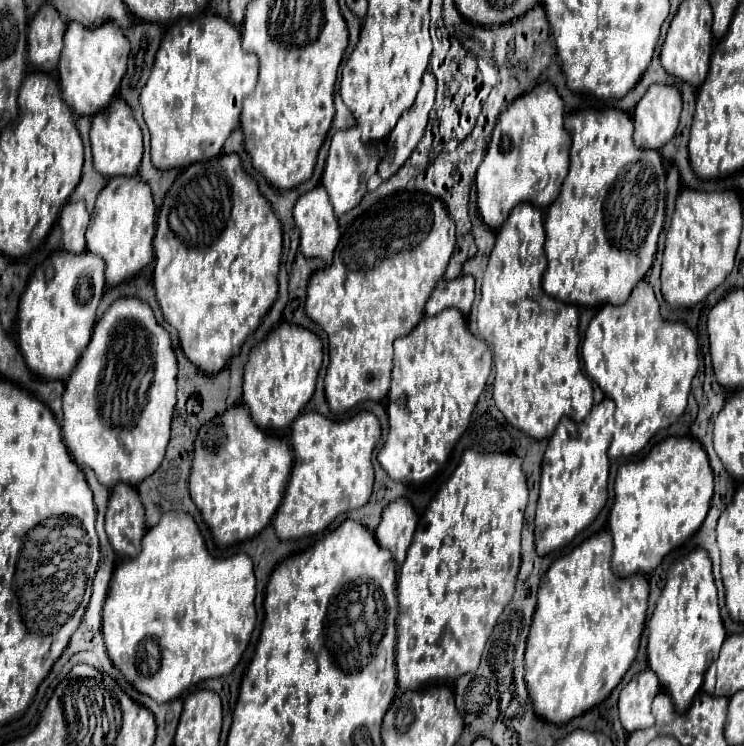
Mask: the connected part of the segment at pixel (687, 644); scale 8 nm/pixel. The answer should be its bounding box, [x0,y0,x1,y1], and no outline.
[647,549,727,713]

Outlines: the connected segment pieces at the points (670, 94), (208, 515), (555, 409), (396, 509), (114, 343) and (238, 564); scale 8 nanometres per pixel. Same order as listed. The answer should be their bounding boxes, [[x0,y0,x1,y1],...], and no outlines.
[[633,83,683,149],[189,405,293,545],[477,201,593,439],[375,497,417,565],[63,299,177,487],[103,511,255,703]]

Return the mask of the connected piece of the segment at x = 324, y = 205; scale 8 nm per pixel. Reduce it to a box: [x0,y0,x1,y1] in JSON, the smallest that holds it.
[293,185,341,263]

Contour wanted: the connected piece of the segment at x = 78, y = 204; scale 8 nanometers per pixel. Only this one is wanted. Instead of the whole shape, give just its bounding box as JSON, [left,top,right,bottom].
[61,201,89,253]

